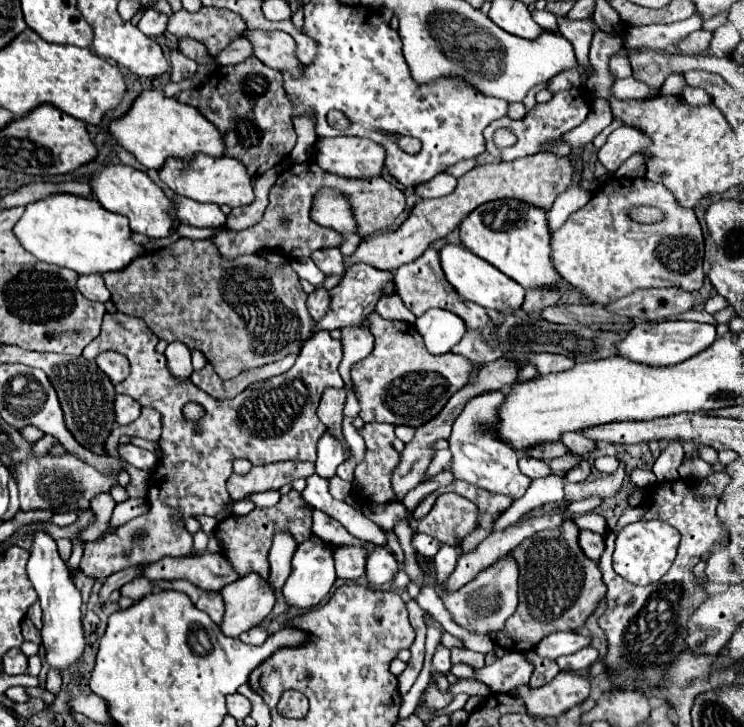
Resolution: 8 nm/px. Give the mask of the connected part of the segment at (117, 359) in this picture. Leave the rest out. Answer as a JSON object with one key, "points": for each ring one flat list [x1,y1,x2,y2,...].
{"points":[[100,352,100,356,96,356,96,364,112,384,120,384,130,374,128,358,120,356,120,352]]}

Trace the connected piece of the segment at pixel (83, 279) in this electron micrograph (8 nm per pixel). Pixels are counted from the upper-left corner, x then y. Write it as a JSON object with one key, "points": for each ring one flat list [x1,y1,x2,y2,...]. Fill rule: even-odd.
{"points":[[92,274,92,276,78,276,76,286,80,288,80,292,94,302,106,302,110,300,110,292,102,280,100,274]]}

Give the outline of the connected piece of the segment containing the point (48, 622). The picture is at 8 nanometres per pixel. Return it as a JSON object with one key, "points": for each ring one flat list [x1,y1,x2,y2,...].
{"points":[[30,522,28,526,22,526,16,530,10,540,24,540,26,536,32,536,32,546,30,546,30,558,28,558,28,578,32,580,40,604,42,604,42,622,44,628,40,630,42,634,42,646,46,650,46,664,58,672,66,672,70,666,78,664,82,660,82,654,86,650,86,634,82,626,82,614,80,614,80,592,72,584,70,572,64,564,64,560,58,554,56,540,46,532,44,528,46,522]]}

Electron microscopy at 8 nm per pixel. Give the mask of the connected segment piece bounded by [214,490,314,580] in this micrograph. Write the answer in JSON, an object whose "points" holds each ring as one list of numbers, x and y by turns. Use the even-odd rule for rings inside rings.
{"points":[[290,490,272,508,254,508,246,516,228,516,220,520,214,528,214,536,222,544,220,554,232,564,238,576,244,576,248,572,258,572,264,580,268,580,270,574,268,550,272,544,272,536,276,532,290,532,296,542,304,542,312,534,312,514,314,508,302,498,302,494]]}

